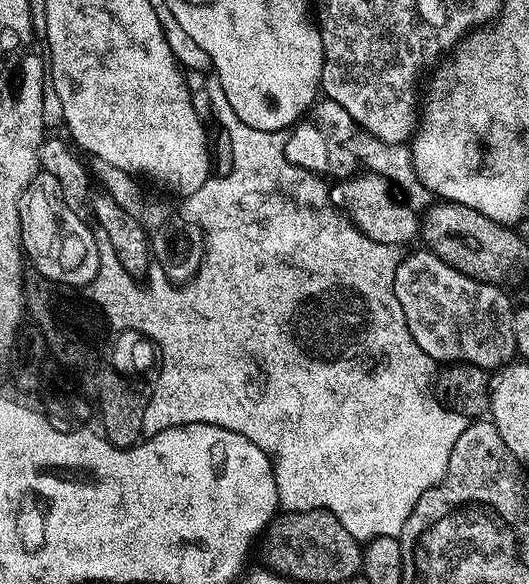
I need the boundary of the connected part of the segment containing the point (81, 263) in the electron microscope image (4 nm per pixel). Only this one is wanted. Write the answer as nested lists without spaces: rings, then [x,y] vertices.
[[[39,171],[31,183],[27,183],[27,191],[19,199],[19,223],[21,224],[21,247],[26,258],[33,260],[33,265],[40,276],[49,281],[58,281],[61,285],[74,287],[92,286],[95,275],[99,271],[99,251],[94,230],[84,225],[82,214],[63,199],[59,179],[55,175]]]

